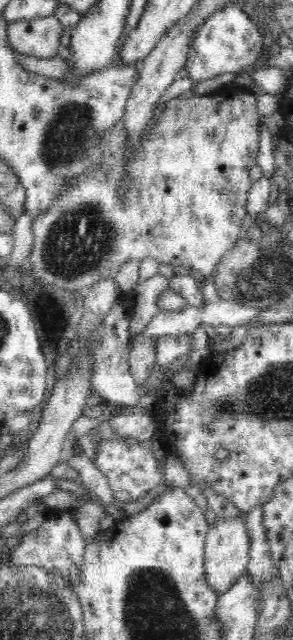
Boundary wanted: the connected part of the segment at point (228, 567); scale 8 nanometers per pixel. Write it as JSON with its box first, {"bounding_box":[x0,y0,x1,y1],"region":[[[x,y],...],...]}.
{"bounding_box":[203,513,251,596],"region":[[[245,513],[238,518],[218,518],[213,527],[208,529],[204,545],[203,572],[207,576],[211,590],[215,590],[218,596],[225,593],[245,572],[249,563],[249,545],[251,545],[251,538],[245,522]]]}

